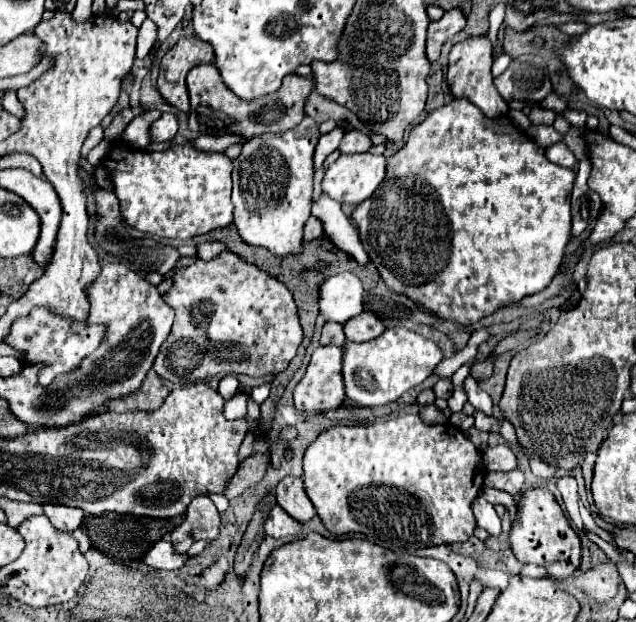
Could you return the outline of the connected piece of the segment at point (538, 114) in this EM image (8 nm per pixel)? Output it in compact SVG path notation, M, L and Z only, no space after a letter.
M535 107L535 109L531 109L529 119L531 119L533 125L553 125L555 119L557 119L557 113L555 111L549 111L549 109Z

